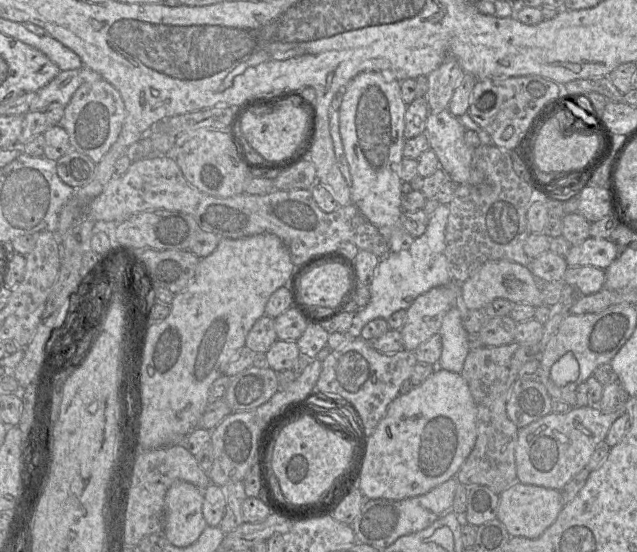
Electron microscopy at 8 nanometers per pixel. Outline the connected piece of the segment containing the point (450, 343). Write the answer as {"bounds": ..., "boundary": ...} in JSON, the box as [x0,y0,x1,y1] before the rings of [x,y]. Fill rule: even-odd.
{"bounds":[437,285,470,373],"boundary":[[[459,285],[459,305],[452,307],[443,318],[439,335],[442,339],[442,353],[437,364],[437,368],[442,368],[451,372],[461,373],[464,361],[470,351],[468,345],[468,333],[462,324],[462,309],[467,309],[461,306],[460,303],[460,285]]]}

